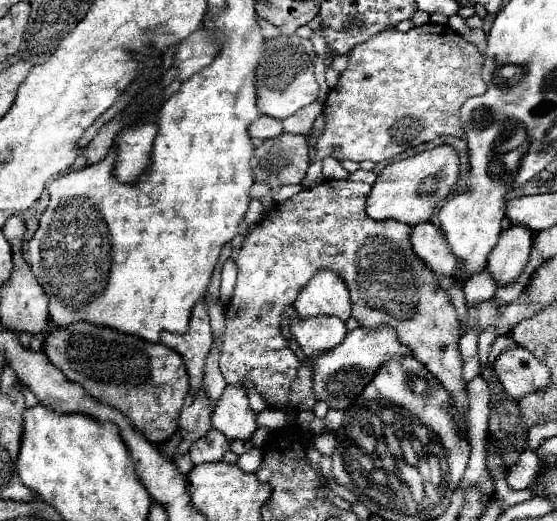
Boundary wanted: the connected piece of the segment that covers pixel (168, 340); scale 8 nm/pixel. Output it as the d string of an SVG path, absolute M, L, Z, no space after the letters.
M198 301L198 305L194 305L186 333L162 333L160 343L182 355L186 371L190 375L190 387L198 389L204 377L204 361L212 345L212 331L204 301Z

